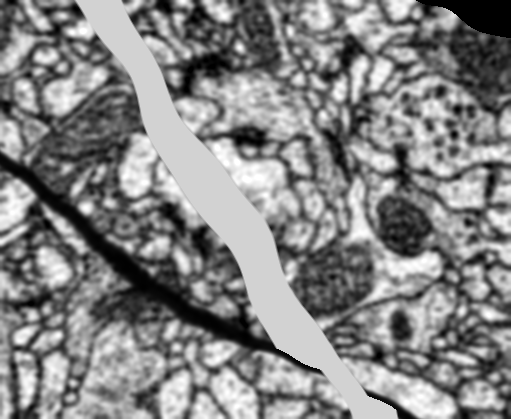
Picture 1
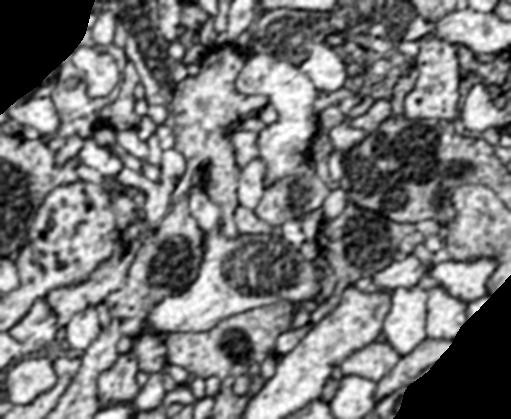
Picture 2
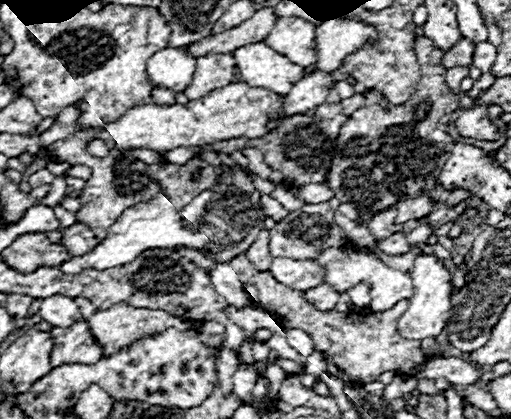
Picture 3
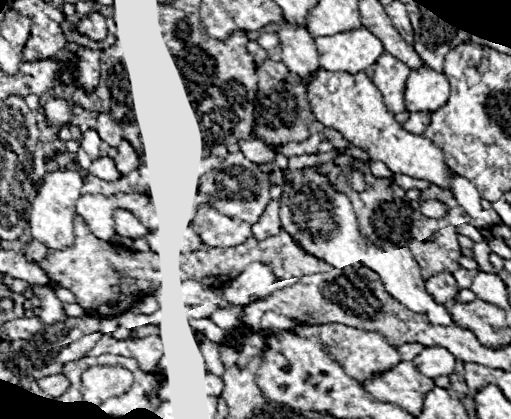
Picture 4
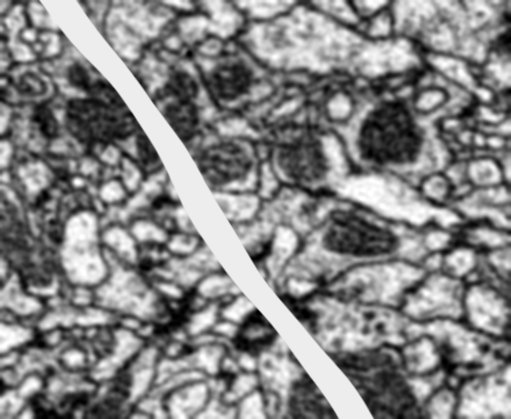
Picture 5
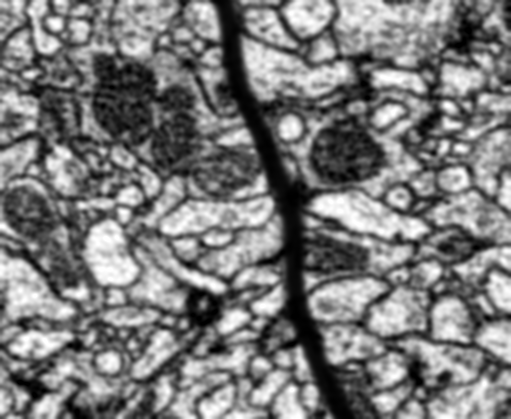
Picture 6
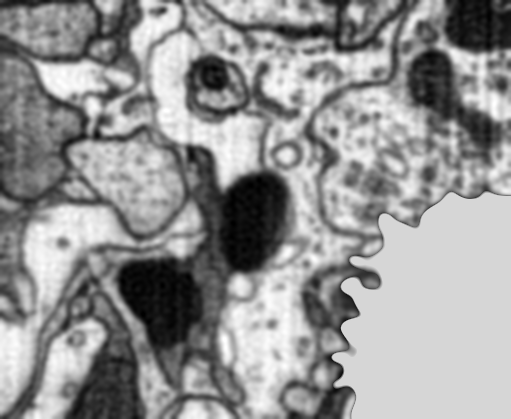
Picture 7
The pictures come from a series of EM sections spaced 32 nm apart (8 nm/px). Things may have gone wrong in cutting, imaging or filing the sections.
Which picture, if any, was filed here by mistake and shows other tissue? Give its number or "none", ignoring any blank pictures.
7

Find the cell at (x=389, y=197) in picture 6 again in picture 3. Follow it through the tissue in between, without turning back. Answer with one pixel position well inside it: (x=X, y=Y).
(x=78, y=239)

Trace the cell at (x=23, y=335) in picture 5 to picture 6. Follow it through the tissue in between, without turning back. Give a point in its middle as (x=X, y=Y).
(x=32, y=345)

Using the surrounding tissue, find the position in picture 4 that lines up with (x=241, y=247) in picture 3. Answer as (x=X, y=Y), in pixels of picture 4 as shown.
(x=288, y=229)

